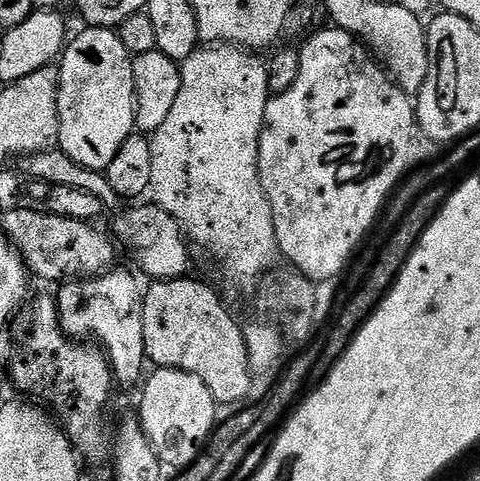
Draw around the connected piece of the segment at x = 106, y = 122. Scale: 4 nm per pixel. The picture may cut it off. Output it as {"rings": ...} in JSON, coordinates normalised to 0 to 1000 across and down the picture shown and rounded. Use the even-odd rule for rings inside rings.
{"rings":[[[200,56],[171,58],[160,79],[138,91],[125,121],[127,170],[119,183],[119,229],[123,231],[123,306],[156,339],[183,351],[217,353],[240,331],[248,306],[281,274],[277,231],[281,195],[277,173],[277,119],[256,98],[248,73],[235,60]]]}

